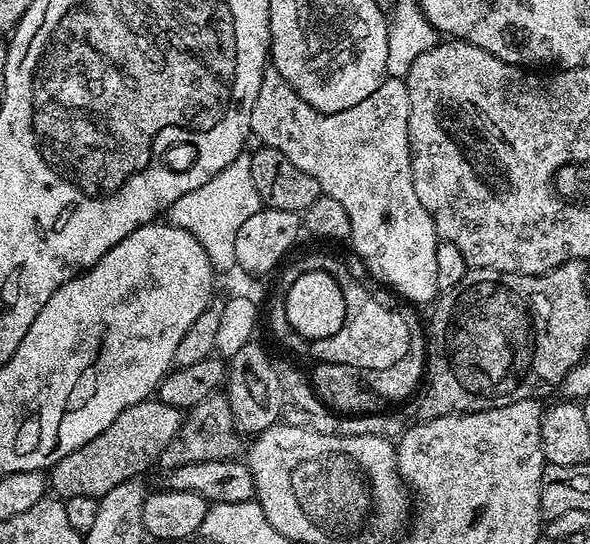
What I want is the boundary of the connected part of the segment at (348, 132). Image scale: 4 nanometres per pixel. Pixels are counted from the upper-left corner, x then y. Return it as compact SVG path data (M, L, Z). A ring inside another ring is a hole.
M268 69L265 70L264 80L258 89L258 97L254 97L254 105L250 109L251 134L255 138L257 135L260 138L259 142L263 146L270 149L278 149L278 153L285 155L289 161L294 161L294 165L298 165L298 169L302 169L302 173L310 173L310 177L314 177L314 181L318 181L321 192L334 197L334 201L340 202L342 209L346 209L346 217L350 217L351 250L356 252L358 257L365 263L366 269L369 270L373 278L379 280L380 283L391 289L400 299L407 301L409 304L428 303L428 305L432 305L435 304L442 291L442 288L438 285L438 253L436 252L438 236L430 213L426 213L426 209L418 201L418 193L414 193L412 150L408 144L409 121L410 93L408 92L408 84L404 79L385 78L384 83L378 85L378 89L374 89L374 93L370 93L370 97L366 97L366 101L358 101L358 105L354 105L351 109L342 109L338 113L322 113L318 109L306 105L306 101L302 101L302 97L298 97L298 93L294 93L294 89L278 72Z

